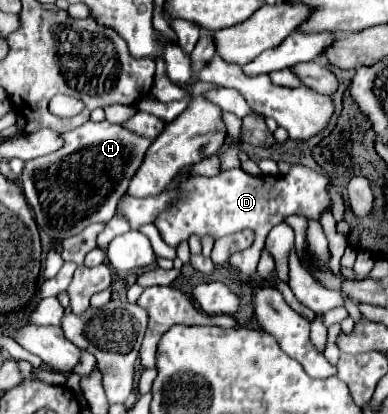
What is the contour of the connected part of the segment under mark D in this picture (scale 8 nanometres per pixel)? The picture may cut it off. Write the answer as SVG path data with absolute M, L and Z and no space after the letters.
M292 164L290 172L284 176L250 176L242 168L224 170L220 176L214 178L186 174L178 184L182 198L160 212L154 220L154 226L158 228L162 240L172 248L178 248L180 242L188 242L190 236L212 236L216 240L244 228L254 230L254 244L242 252L234 252L228 260L234 270L250 278L256 274L256 264L260 260L264 240L276 224L284 222L284 218L292 214L304 216L306 220L320 220L324 210L332 206L328 184L330 180L324 174L314 172L312 168L302 164Z

